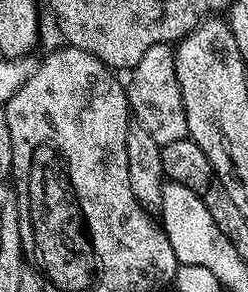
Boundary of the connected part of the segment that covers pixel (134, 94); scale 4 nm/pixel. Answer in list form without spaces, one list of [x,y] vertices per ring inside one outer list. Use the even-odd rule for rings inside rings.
[[[170,44],[149,47],[149,51],[145,51],[134,69],[130,70],[129,77],[131,82],[128,80],[125,88],[134,120],[139,120],[151,132],[148,134],[154,135],[154,141],[161,147],[184,140],[188,136],[186,113],[183,110],[181,88],[178,86],[175,70],[175,49]]]

